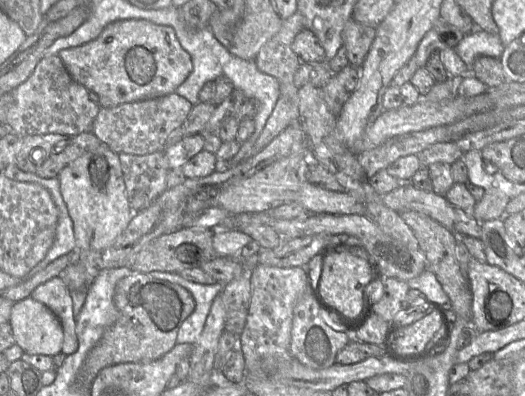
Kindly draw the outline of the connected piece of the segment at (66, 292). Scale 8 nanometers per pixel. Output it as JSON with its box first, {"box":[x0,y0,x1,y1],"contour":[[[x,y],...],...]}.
{"box":[30,275,78,356],"contour":[[[60,275],[37,286],[30,297],[48,307],[59,319],[64,334],[61,353],[67,356],[76,352],[78,339],[73,300],[69,288]]]}

